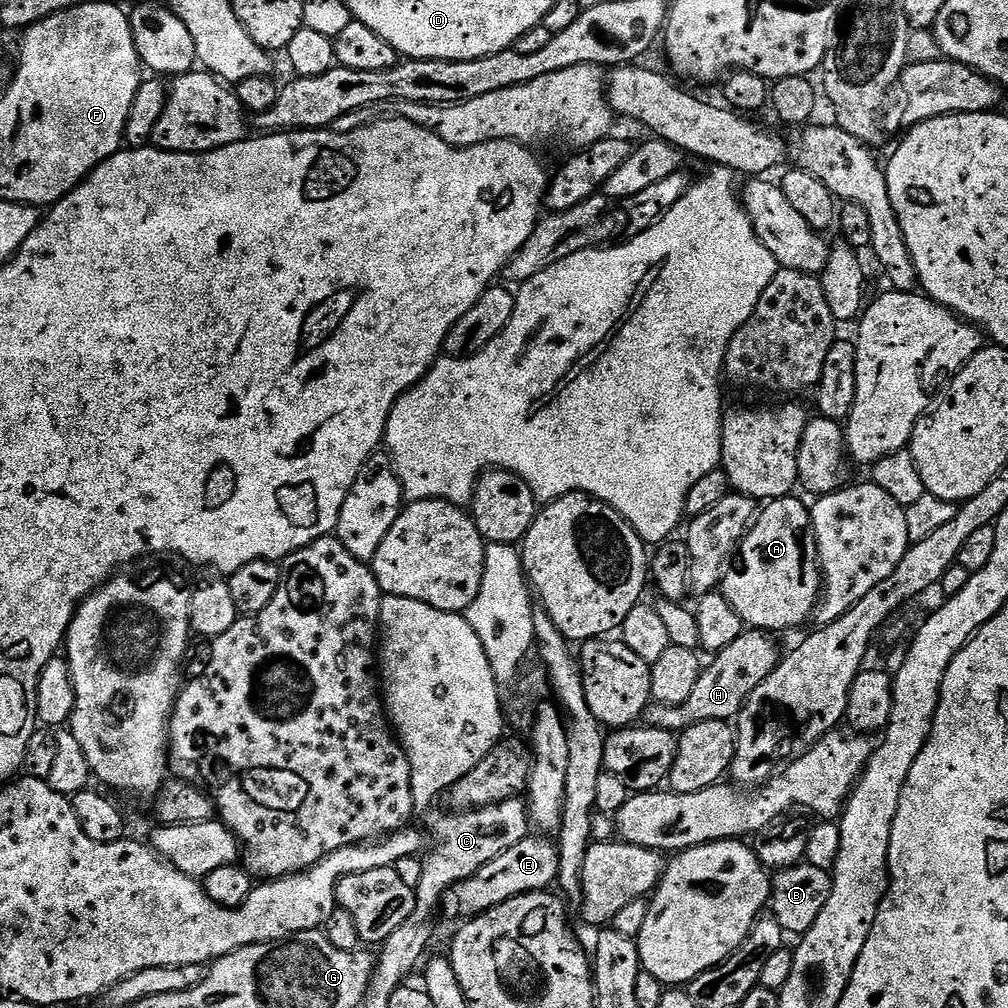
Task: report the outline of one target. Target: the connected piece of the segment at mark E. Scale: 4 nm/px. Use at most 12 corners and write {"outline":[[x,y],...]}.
{"outline":[[529,834],[444,892],[467,922],[556,884],[560,850]]}

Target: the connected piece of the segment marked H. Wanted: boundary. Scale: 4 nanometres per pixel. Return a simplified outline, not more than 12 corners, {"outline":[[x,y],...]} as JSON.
{"outline":[[745,630],[715,653],[681,704],[651,703],[649,728],[735,721],[782,659]]}

